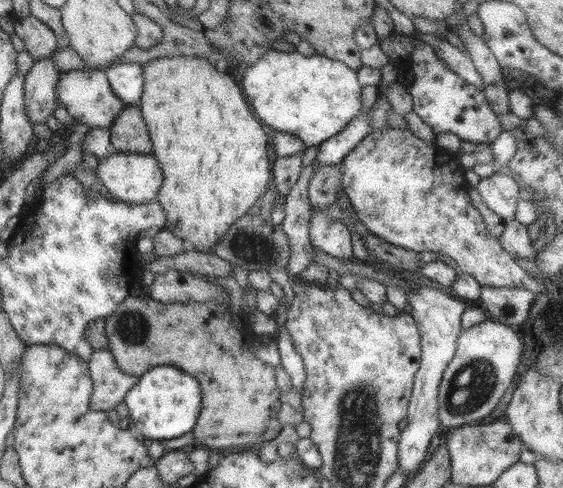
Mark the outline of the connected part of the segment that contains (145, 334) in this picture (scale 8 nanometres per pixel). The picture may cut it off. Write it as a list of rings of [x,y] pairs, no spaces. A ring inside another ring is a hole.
[[[127,296],[121,304],[104,319],[104,333],[108,340],[108,349],[116,360],[117,366],[125,373],[140,377],[145,371],[161,365],[173,365],[200,382],[202,390],[202,409],[194,429],[193,444],[207,447],[212,451],[231,446],[249,450],[255,443],[268,442],[281,432],[282,424],[278,420],[281,390],[276,383],[274,367],[263,363],[251,353],[251,345],[243,336],[243,329],[237,329],[229,311],[230,301],[222,302],[159,302],[159,306],[150,306],[146,298]]]

